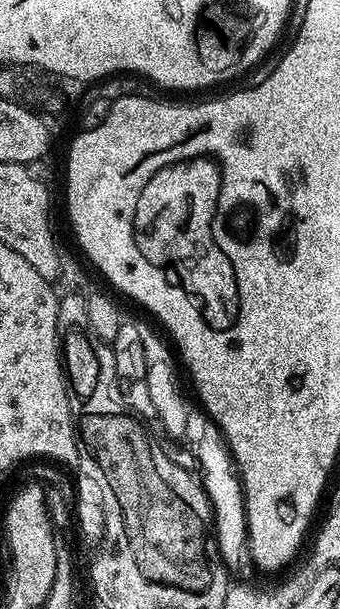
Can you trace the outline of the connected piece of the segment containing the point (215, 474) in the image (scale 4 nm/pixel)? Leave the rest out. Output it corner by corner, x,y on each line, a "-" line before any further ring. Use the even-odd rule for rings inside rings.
191,409
187,413
186,440
197,443
197,463
201,466
199,478
213,510
213,536
217,539
217,548
223,565
229,571
230,580
249,581
255,572
253,554
249,548
249,530
245,516
245,493
241,489
239,472
233,456
225,446
225,439
217,424
205,414
204,410

